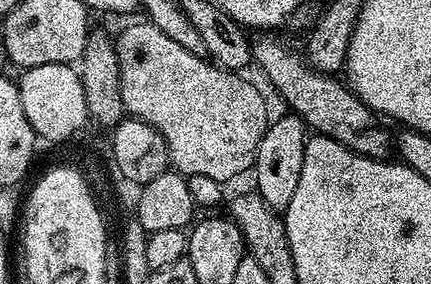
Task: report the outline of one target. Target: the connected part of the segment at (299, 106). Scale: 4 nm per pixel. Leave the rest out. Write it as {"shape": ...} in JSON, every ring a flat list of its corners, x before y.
{"shape":[[263,33,258,40,253,43,253,63,263,70,263,75,283,94,283,99,288,103,290,110,298,115,312,132,320,135,328,135,333,141,345,145,356,155,368,155,371,159,387,159,390,151,393,151,393,135,390,135,383,127,378,127,377,116,374,111,367,108,364,103,358,99,355,92,342,82,338,83,335,75,320,75,315,68,307,62,302,50,294,51,283,39,278,39,278,34]]}

